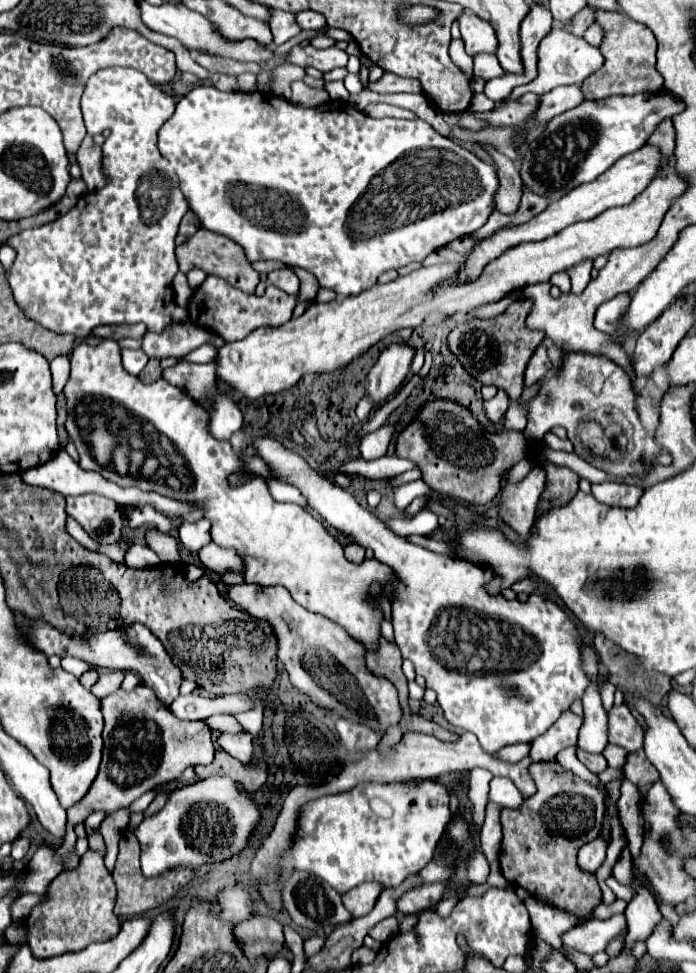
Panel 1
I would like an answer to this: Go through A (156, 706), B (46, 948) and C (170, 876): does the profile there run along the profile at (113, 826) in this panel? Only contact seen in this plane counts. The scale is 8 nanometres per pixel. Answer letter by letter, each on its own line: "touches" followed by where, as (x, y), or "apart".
A: touches (118, 810)
B: touches (105, 865)
C: touches (118, 849)

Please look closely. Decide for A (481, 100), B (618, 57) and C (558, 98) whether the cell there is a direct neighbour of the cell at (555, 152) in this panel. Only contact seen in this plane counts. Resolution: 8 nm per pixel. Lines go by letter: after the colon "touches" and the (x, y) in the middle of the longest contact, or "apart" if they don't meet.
A: apart
B: touches (624, 94)
C: touches (565, 111)

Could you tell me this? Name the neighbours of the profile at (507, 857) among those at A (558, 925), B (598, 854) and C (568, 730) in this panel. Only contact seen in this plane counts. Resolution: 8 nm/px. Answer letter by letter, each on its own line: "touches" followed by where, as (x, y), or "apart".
A: touches (557, 907)
B: touches (578, 852)
C: touches (543, 761)

